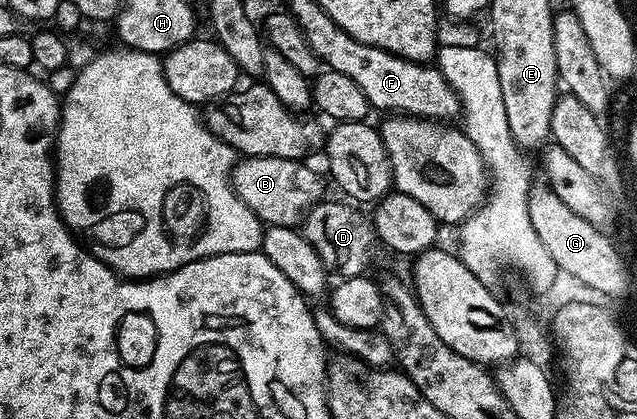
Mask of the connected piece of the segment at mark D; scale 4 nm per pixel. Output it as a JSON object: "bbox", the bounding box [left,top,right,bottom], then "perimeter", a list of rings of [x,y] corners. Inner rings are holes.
{"bbox":[303,202,379,279],"perimeter":[[[322,202],[312,207],[303,220],[303,234],[307,241],[319,253],[326,268],[338,271],[341,279],[350,279],[356,275],[366,274],[377,255],[379,240],[368,214],[356,206],[345,203]]]}

